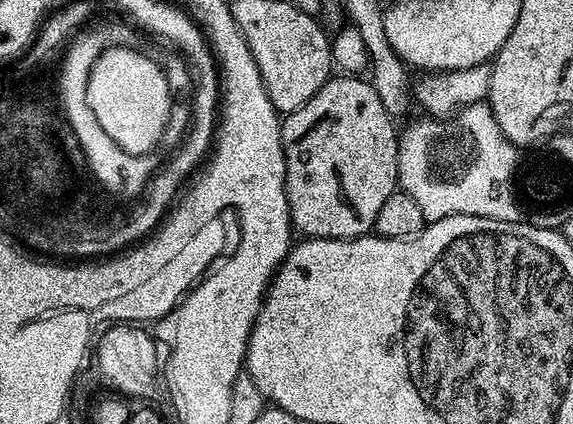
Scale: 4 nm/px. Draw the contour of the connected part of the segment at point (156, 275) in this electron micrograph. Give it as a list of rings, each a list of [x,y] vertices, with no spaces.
[[[224,204],[224,208],[216,208],[216,212],[212,212],[212,216],[208,216],[208,220],[204,220],[204,224],[200,224],[200,228],[192,232],[192,236],[188,236],[186,245],[180,251],[167,255],[168,260],[161,269],[151,272],[150,278],[130,282],[127,290],[121,290],[114,297],[110,310],[115,315],[132,319],[146,318],[146,313],[154,308],[156,302],[162,304],[168,298],[180,296],[180,288],[184,288],[186,284],[186,260],[192,250],[198,252],[202,264],[208,264],[208,260],[212,260],[216,252],[224,252],[224,256],[232,252],[232,260],[236,260],[236,252],[240,252],[240,248],[244,248],[244,212],[240,212],[240,204]]]

